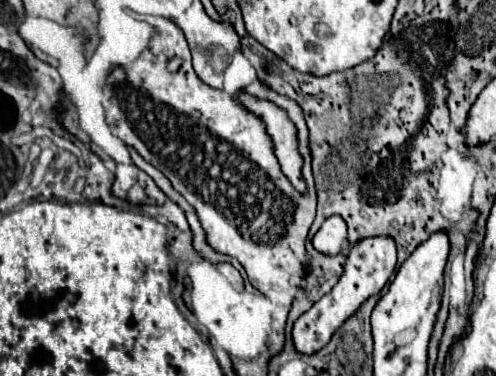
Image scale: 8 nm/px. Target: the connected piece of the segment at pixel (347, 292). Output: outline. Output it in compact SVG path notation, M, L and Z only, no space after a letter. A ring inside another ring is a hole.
M379 235L379 237L363 237L359 239L349 255L347 255L347 263L345 263L345 271L339 277L339 281L335 283L335 287L323 295L307 313L303 313L303 323L307 325L307 329L301 329L301 317L295 321L293 325L293 341L297 351L301 353L315 353L319 351L323 345L327 345L327 341L333 337L333 333L373 295L377 295L389 281L389 277L393 275L397 265L397 247L395 241L387 235Z

